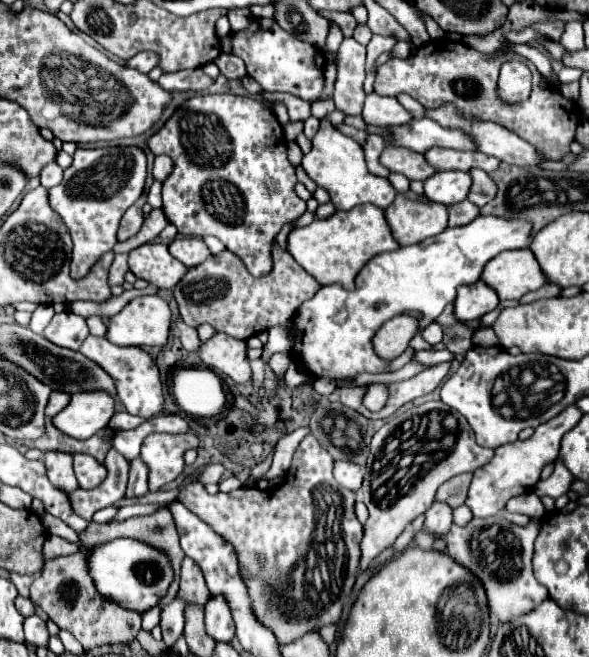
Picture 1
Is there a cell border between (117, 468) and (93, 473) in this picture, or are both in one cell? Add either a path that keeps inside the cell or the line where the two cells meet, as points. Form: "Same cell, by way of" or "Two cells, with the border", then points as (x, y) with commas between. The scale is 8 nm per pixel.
Two cells, with the border (79, 488), (90, 490), (101, 485), (108, 476), (108, 471), (103, 464)

